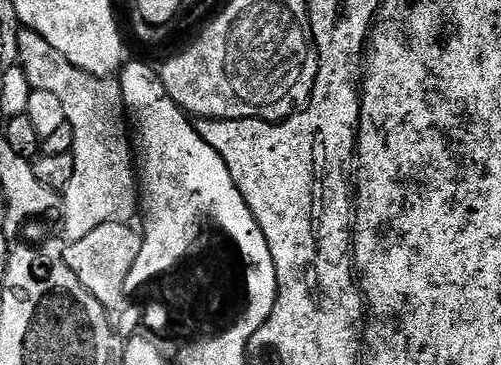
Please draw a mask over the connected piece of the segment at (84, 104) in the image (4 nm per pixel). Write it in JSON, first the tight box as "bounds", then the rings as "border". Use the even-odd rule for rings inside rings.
{"bounds":[18,29,140,243],"border":[[[25,29],[20,33],[18,63],[33,90],[53,93],[59,101],[64,101],[64,117],[74,126],[72,154],[76,170],[72,172],[72,181],[68,181],[60,193],[61,234],[69,242],[75,243],[105,223],[133,220],[134,210],[140,207],[140,183],[136,178],[135,156],[134,159],[130,156],[128,116],[117,78],[93,75],[72,65],[72,61],[68,61],[60,49],[52,49],[52,45],[48,45],[40,33]]]}

